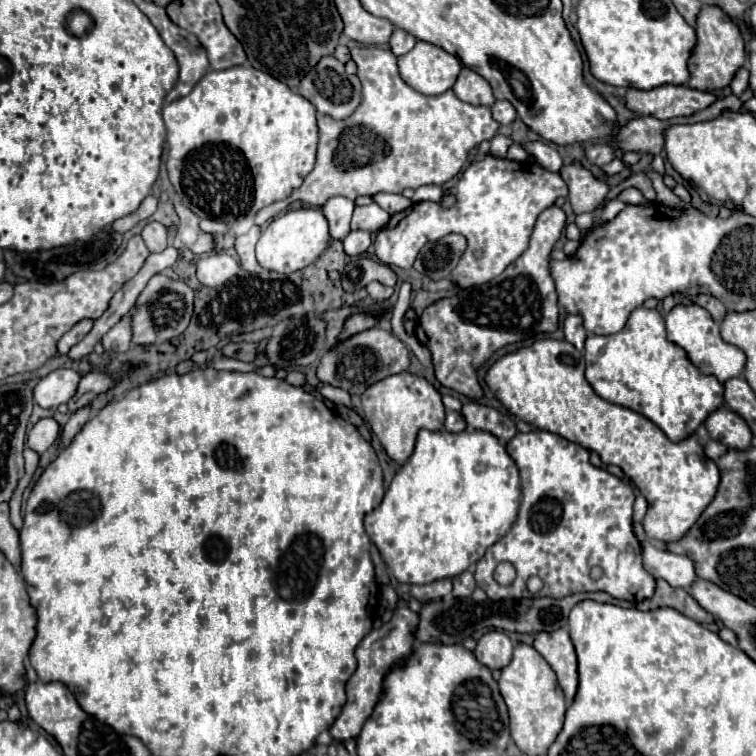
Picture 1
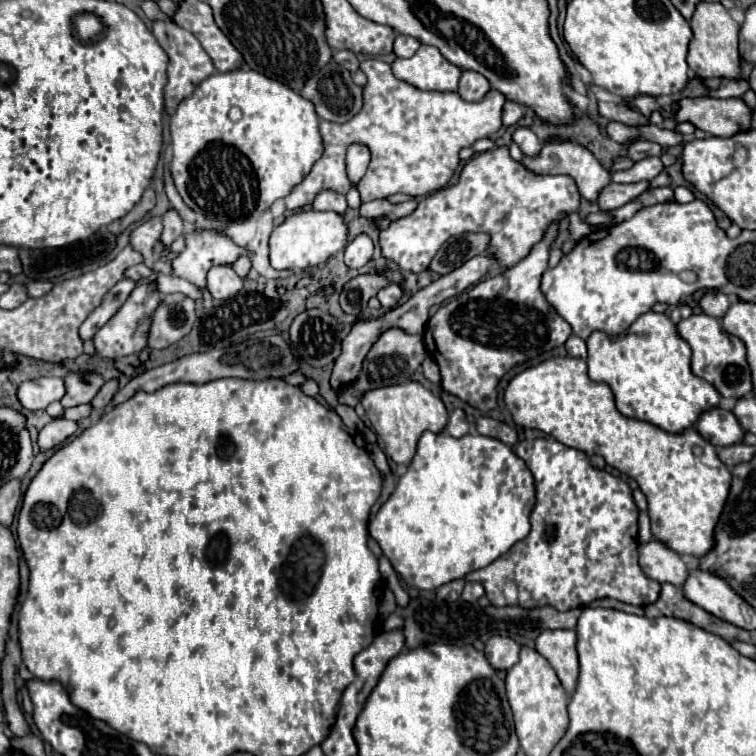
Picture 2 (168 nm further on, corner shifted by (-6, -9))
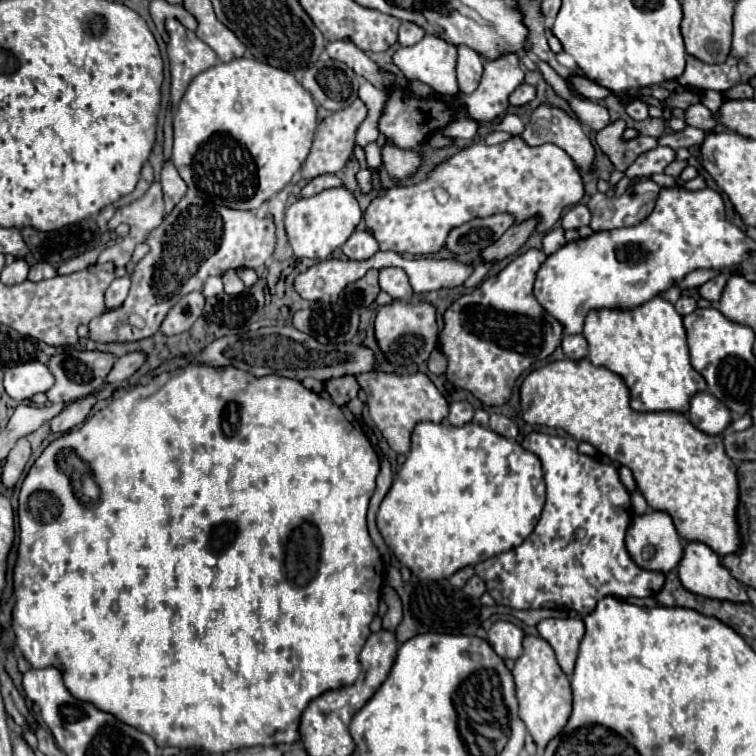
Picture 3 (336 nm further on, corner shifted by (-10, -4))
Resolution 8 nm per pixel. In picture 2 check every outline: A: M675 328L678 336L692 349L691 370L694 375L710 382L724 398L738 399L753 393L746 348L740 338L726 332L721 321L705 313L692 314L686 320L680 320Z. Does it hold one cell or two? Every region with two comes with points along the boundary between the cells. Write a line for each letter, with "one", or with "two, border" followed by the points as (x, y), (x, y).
A: one

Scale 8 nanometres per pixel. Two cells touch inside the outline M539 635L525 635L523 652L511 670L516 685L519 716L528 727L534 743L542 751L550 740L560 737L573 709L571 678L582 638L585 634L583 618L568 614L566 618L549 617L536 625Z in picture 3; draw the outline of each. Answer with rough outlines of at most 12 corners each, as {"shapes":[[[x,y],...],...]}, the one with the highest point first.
{"shapes":[[[549,617],[536,625],[571,678],[583,618]],[[541,635],[511,670],[519,716],[542,751],[573,709],[568,676]]]}

